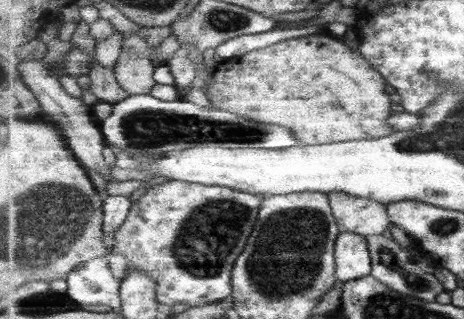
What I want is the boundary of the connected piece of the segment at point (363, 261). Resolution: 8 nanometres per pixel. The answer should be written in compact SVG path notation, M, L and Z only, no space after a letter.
M341 232L335 245L337 279L341 282L360 280L373 270L369 242L364 236Z

